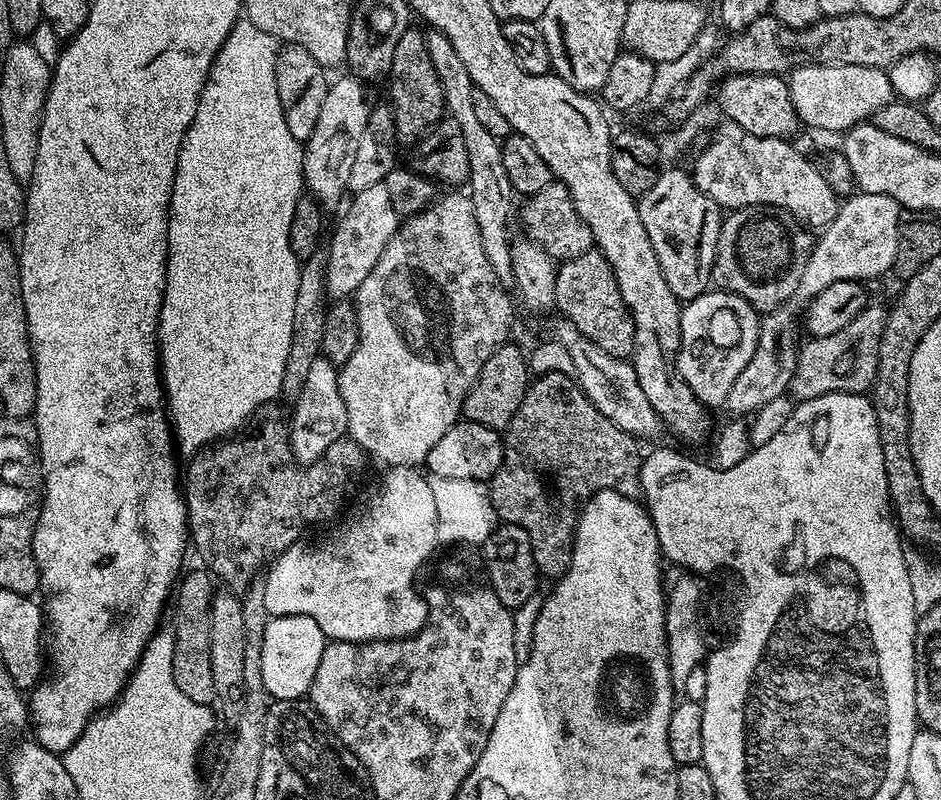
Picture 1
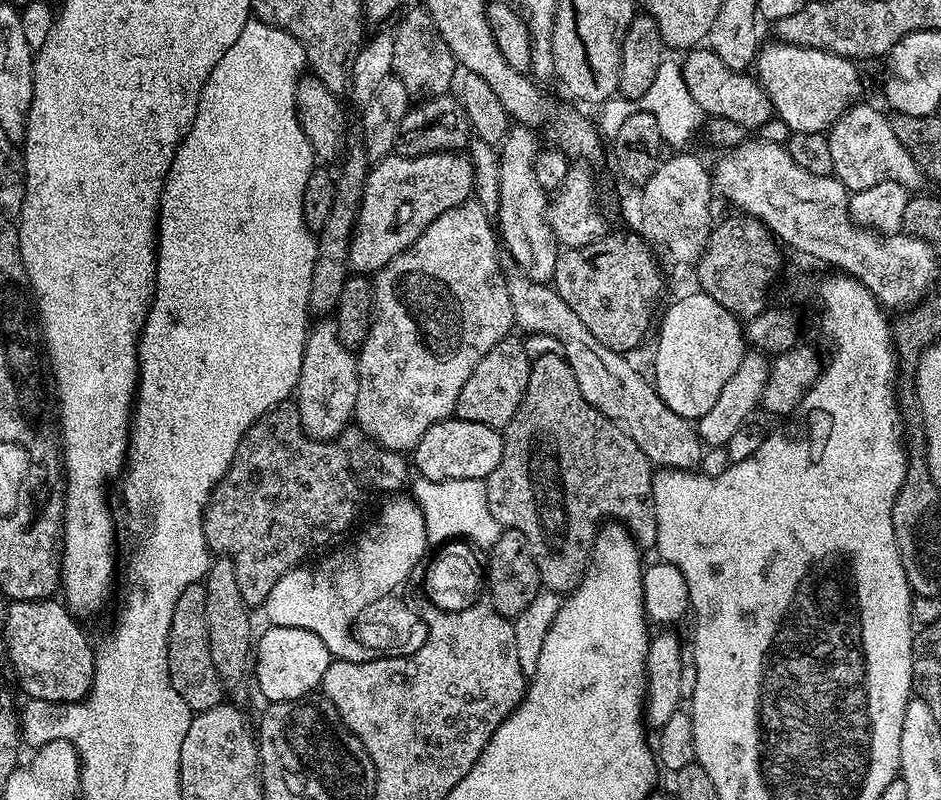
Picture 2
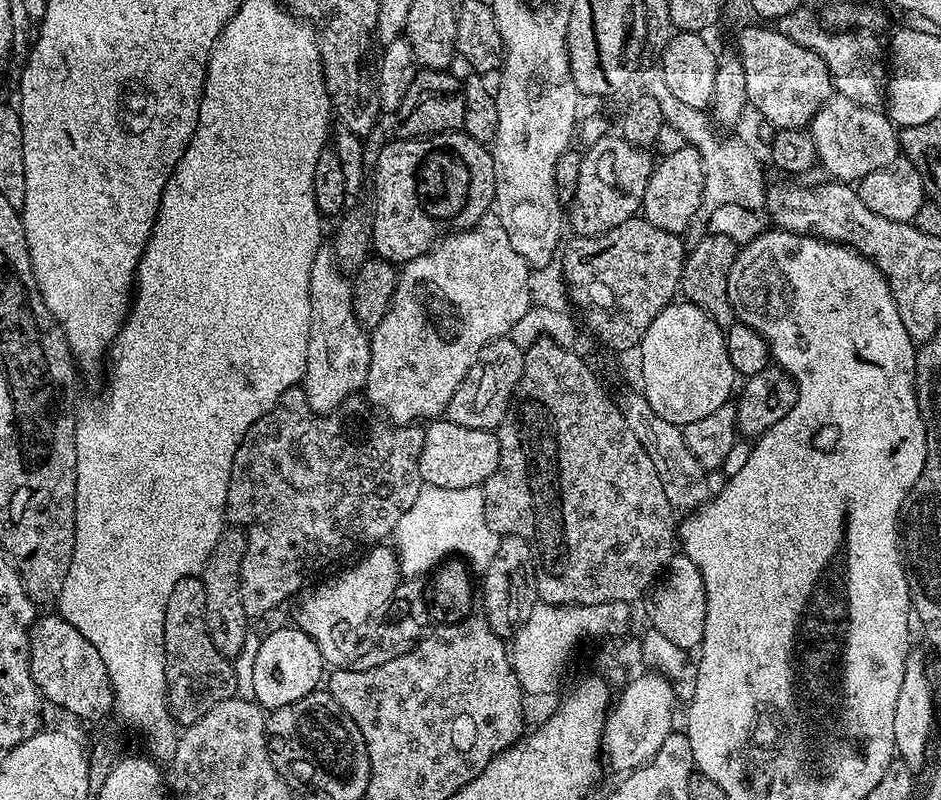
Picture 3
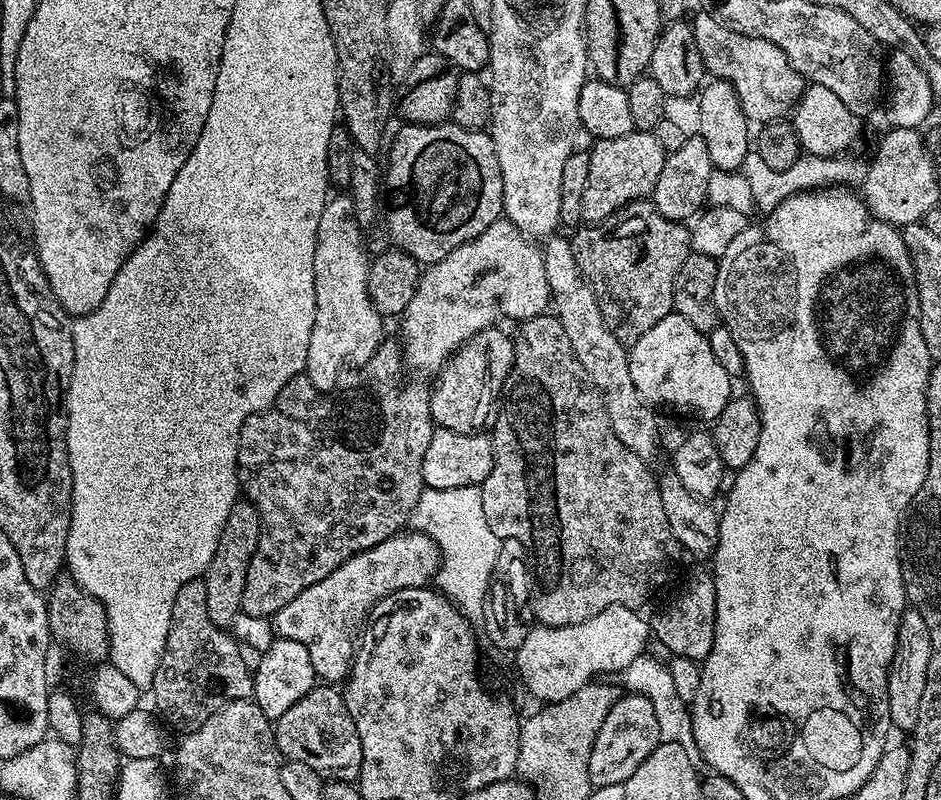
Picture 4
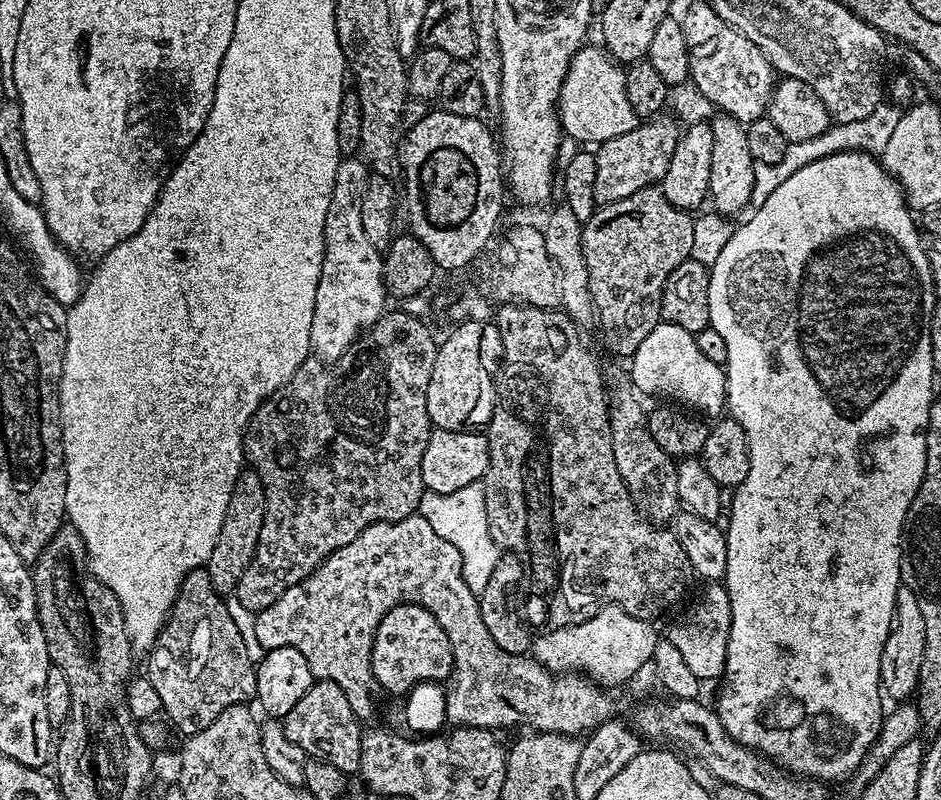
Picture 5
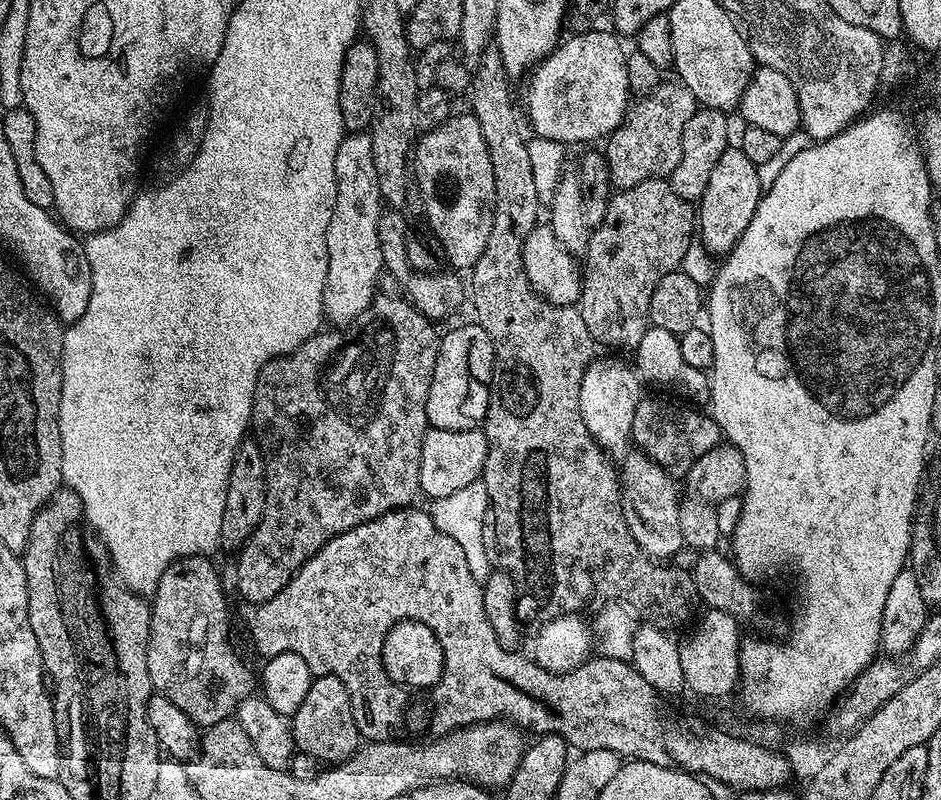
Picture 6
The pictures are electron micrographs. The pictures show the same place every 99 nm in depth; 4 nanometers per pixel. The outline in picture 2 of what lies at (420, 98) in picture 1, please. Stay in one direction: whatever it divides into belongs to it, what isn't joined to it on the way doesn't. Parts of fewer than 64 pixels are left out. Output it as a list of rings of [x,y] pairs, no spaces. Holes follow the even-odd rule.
[[[423,6],[412,8],[400,20],[400,25],[392,32],[394,38],[394,75],[406,86],[409,97],[427,98],[443,96],[453,87],[458,76],[458,65],[450,46],[438,34],[434,26],[434,18]],[[453,79],[453,80],[452,80]]]

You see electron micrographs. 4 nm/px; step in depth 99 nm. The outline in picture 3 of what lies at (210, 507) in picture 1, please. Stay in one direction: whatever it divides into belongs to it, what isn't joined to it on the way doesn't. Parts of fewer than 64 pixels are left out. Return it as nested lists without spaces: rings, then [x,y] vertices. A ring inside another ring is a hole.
[[[300,386],[286,390],[286,394],[282,394],[282,398],[278,398],[274,407],[266,414],[262,414],[262,418],[258,418],[258,422],[254,422],[254,426],[250,426],[250,430],[244,435],[244,440],[238,446],[236,456],[232,459],[232,477],[228,487],[228,507],[226,509],[227,519],[233,525],[243,528],[244,533],[248,535],[248,548],[245,550],[240,580],[242,605],[249,618],[264,616],[267,612],[274,611],[279,604],[286,603],[288,599],[291,601],[305,587],[303,584],[307,582],[308,576],[314,575],[323,564],[328,564],[331,560],[338,559],[339,556],[348,556],[351,552],[356,551],[359,553],[369,546],[379,545],[381,542],[387,541],[384,540],[387,536],[389,539],[395,533],[402,514],[406,514],[406,510],[410,510],[410,506],[414,506],[422,487],[420,455],[423,441],[424,428],[419,423],[397,426],[386,422],[384,417],[368,403],[367,399],[361,398],[359,395],[351,396],[346,402],[339,404],[335,412],[327,414],[315,412],[310,406],[310,402],[306,402],[306,394],[303,387]]]

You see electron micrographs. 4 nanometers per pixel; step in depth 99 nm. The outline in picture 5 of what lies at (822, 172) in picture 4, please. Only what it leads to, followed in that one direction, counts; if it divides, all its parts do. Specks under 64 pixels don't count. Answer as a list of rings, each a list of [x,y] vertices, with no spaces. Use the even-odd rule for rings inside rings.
[[[881,102],[866,118],[860,119],[858,122],[835,123],[822,135],[818,135],[817,138],[788,144],[782,162],[776,164],[756,163],[754,187],[751,190],[751,205],[756,208],[760,207],[786,178],[794,174],[795,170],[809,165],[810,162],[816,162],[820,158],[829,157],[830,154],[844,151],[860,151],[866,152],[868,155],[883,155],[887,142],[890,142],[891,133],[895,131],[900,118],[901,109],[897,105],[890,102]]]

